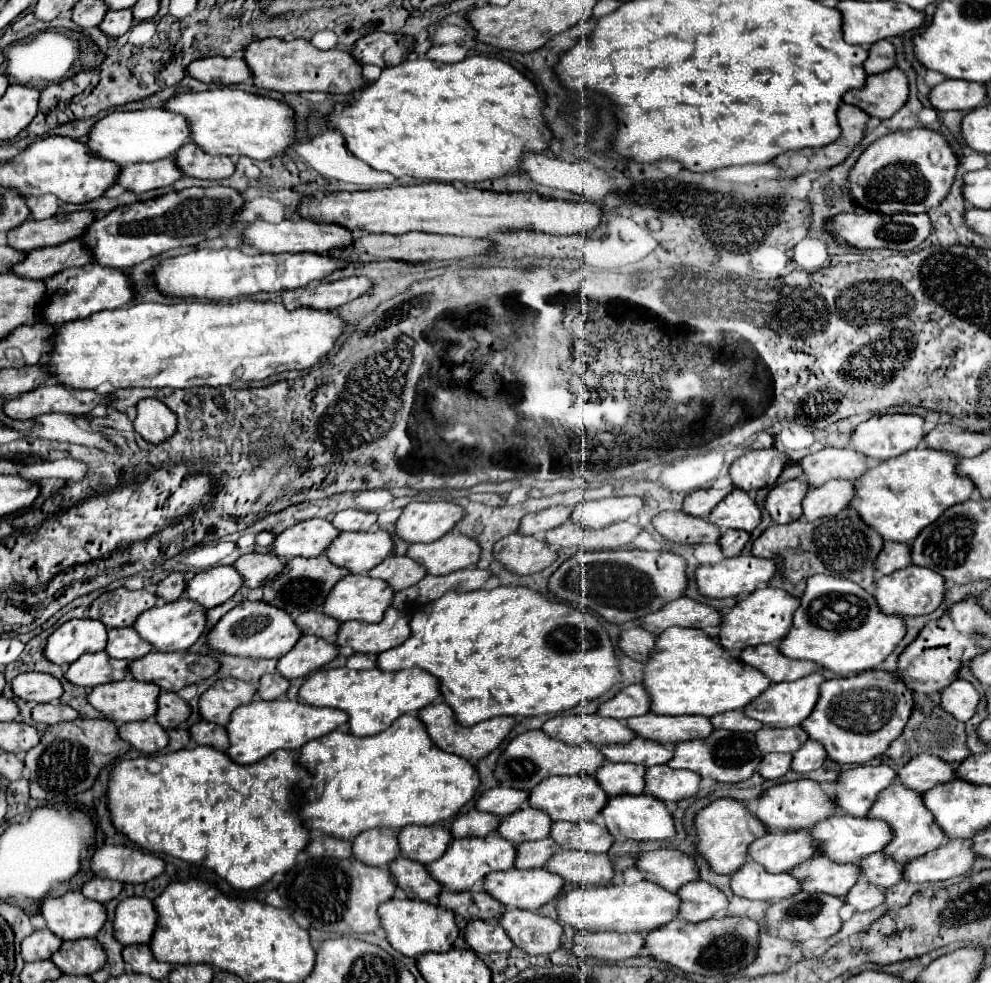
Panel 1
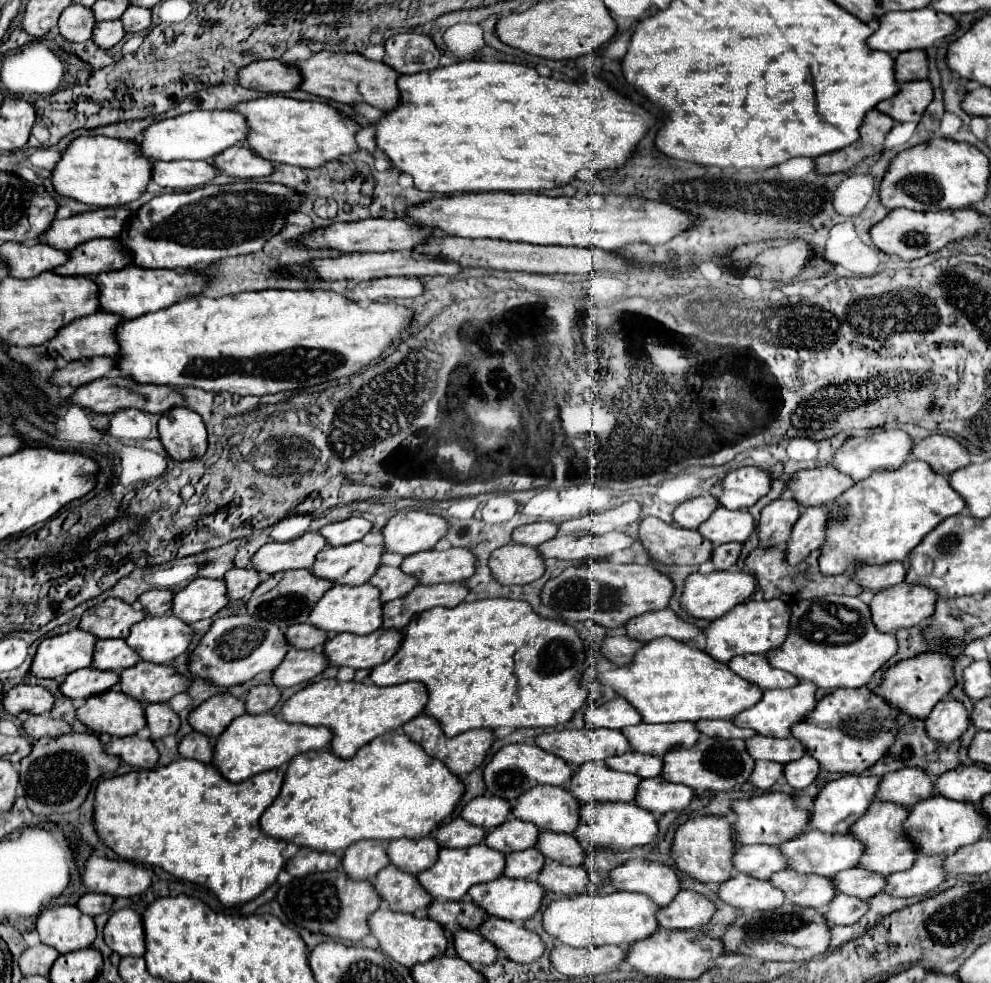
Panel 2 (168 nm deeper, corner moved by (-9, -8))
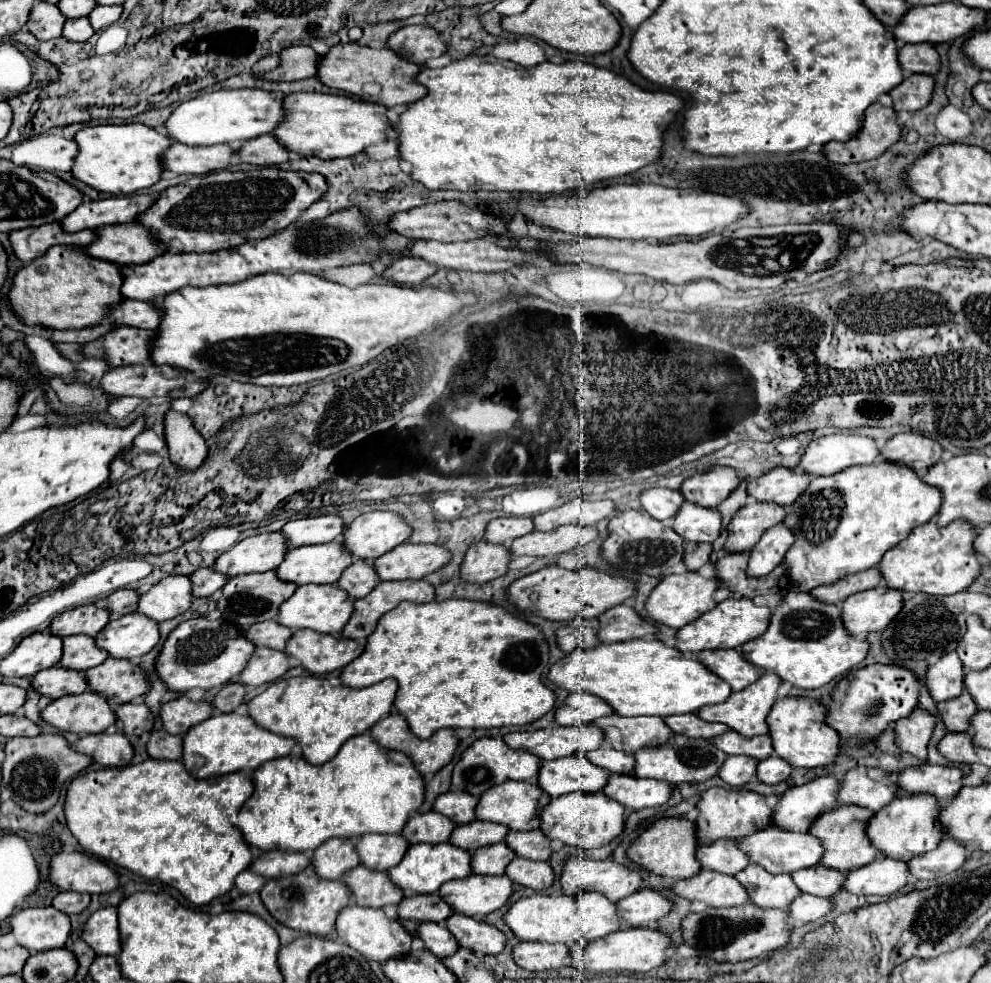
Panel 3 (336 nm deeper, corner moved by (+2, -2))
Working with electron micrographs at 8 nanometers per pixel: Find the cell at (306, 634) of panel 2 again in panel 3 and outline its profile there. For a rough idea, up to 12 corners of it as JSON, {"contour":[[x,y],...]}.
{"contour":[[275,620],[243,630],[257,646],[283,650],[293,632]]}

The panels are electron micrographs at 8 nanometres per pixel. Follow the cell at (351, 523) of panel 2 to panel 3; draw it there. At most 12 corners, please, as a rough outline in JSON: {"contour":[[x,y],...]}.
{"contour":[[335,514],[289,520],[287,548],[325,544],[341,536]]}

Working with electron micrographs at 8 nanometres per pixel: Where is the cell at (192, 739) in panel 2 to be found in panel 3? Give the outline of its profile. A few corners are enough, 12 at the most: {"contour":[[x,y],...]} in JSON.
{"contour":[[151,732],[147,754],[181,760],[181,736]]}

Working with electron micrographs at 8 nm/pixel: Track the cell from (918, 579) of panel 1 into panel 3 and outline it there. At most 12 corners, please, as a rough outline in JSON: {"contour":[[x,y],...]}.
{"contour":[[871,588],[843,600],[851,636],[881,632],[903,594]]}

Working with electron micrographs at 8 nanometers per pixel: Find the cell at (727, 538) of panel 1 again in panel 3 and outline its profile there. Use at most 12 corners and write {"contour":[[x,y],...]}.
{"contour":[[687,542],[683,562],[697,572],[709,562],[711,544]]}

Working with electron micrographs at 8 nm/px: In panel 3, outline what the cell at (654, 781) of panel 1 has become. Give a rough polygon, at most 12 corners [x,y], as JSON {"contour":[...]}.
{"contour":[[611,774],[603,792],[629,810],[661,806],[663,780]]}

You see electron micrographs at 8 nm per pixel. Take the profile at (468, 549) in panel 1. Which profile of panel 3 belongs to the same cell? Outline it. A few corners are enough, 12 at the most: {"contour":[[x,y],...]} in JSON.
{"contour":[[399,544],[375,560],[381,580],[421,580],[451,554]]}

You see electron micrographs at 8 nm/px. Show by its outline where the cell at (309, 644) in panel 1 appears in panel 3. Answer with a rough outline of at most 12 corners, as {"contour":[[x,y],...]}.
{"contour":[[257,646],[237,676],[261,686],[289,670],[287,654]]}

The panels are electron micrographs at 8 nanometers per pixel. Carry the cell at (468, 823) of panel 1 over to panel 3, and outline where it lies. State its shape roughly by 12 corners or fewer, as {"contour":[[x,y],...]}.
{"contour":[[437,812],[415,814],[401,836],[409,844],[447,842],[455,824]]}

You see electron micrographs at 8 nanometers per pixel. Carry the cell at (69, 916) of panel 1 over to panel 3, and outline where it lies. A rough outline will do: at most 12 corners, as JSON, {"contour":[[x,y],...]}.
{"contour":[[53,906],[23,908],[11,932],[29,952],[61,948],[69,916]]}

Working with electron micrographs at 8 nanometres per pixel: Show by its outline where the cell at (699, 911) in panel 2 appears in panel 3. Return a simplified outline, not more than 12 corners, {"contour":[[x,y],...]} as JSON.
{"contour":[[651,888],[615,902],[629,928],[653,928],[673,908]]}

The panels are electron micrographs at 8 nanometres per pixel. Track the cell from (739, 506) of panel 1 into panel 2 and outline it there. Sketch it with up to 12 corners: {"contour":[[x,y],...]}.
{"contour":[[720,506],[698,528],[714,544],[746,542],[748,510]]}

